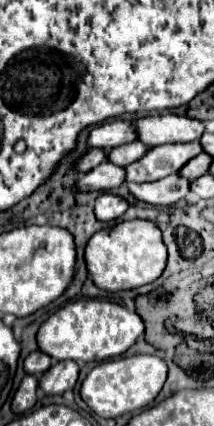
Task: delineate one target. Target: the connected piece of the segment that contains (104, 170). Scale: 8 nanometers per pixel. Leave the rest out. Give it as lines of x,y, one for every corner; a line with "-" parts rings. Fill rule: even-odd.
102,161
102,165
84,173
76,181
76,191
80,191
80,187
96,187
96,191
112,191
122,183
124,183
124,169

